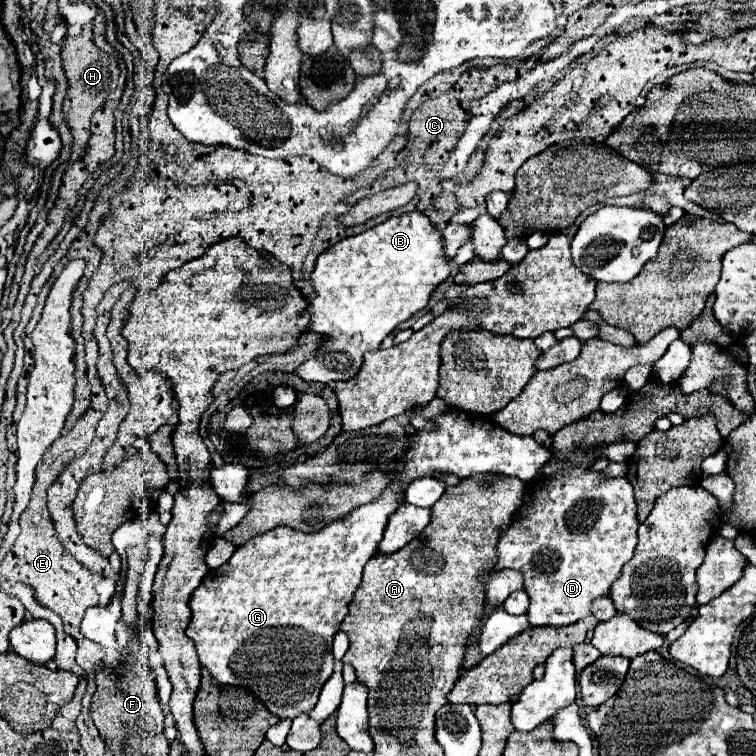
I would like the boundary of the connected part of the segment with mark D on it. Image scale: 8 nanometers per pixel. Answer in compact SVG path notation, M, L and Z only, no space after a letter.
M572 466L572 470L568 468L560 474L556 472L548 478L528 482L522 506L498 538L496 568L514 568L522 572L524 590L530 596L526 616L532 626L564 626L588 616L592 600L608 594L612 582L620 576L622 566L632 558L636 530L640 526L632 484L626 478L600 478L604 478L604 474L598 470Z

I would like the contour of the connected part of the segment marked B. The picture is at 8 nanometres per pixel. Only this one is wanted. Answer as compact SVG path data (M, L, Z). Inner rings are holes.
M422 212L390 216L386 222L340 240L316 258L310 276L316 296L308 300L308 332L324 336L320 354L302 362L294 374L306 382L338 382L352 378L364 352L380 348L380 342L402 322L420 312L430 294L450 274L450 262L444 258L440 232ZM344 352L346 356L330 356Z

